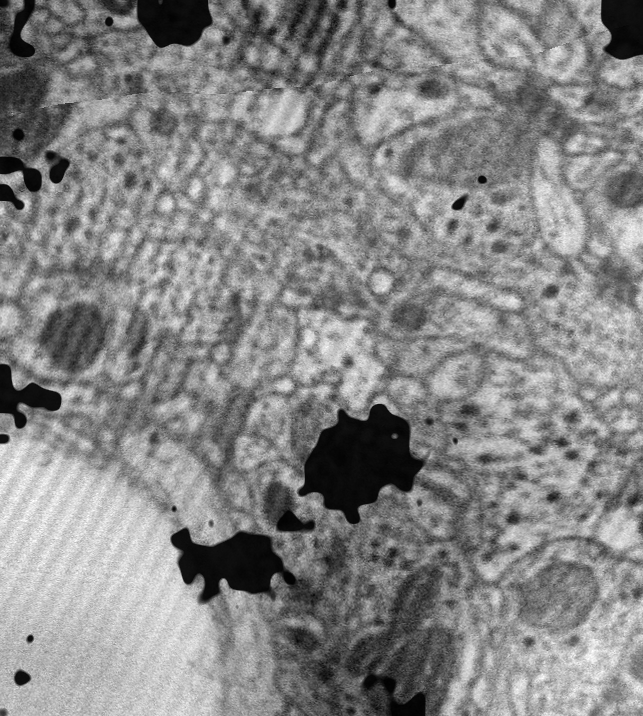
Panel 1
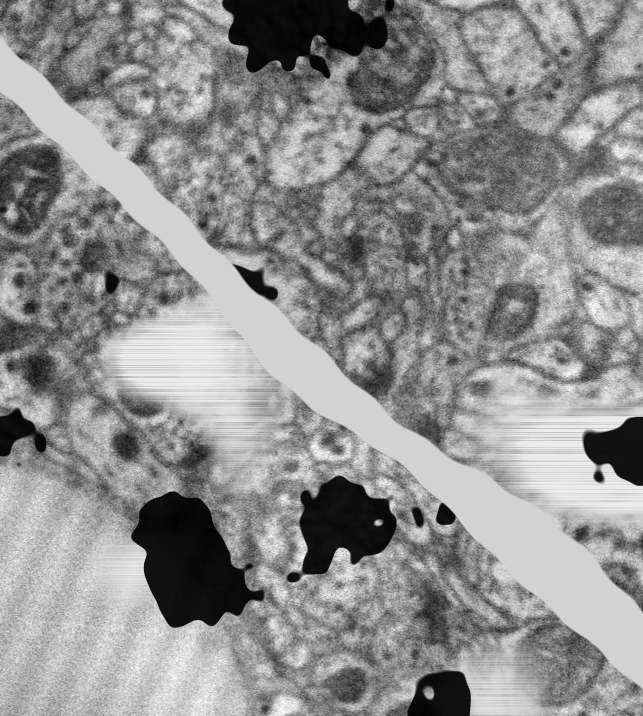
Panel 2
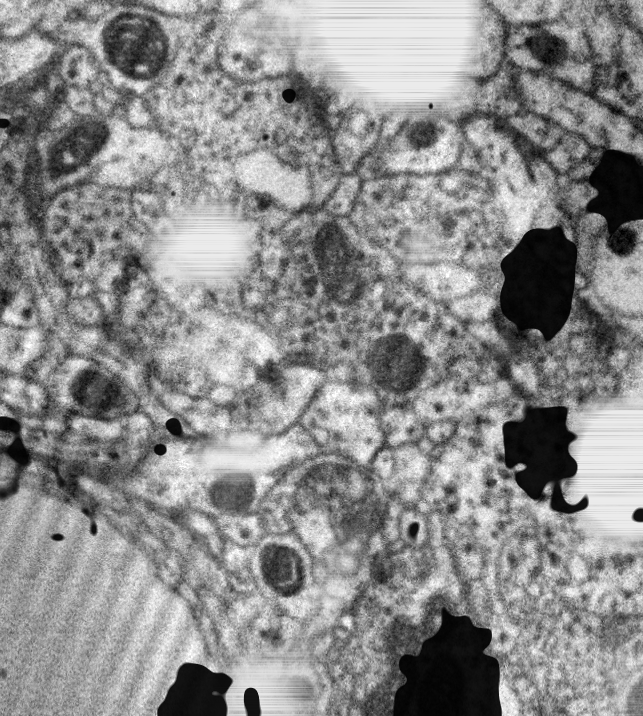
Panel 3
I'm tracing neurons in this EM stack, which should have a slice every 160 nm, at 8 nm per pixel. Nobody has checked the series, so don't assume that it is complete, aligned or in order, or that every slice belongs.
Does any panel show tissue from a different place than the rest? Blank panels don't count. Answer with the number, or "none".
none

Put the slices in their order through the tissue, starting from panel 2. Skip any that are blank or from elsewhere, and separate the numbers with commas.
2, 1, 3

